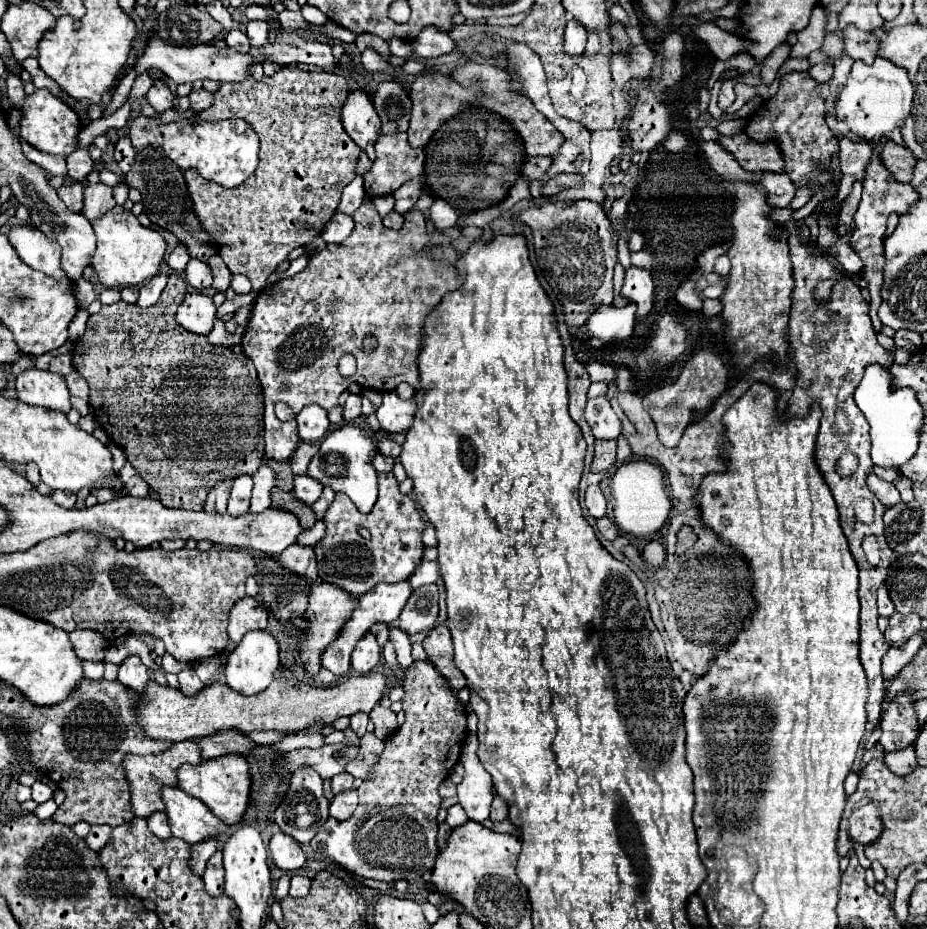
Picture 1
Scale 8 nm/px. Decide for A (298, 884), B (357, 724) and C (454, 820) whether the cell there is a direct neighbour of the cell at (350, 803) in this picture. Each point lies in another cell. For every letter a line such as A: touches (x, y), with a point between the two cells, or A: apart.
A: apart
B: apart
C: apart

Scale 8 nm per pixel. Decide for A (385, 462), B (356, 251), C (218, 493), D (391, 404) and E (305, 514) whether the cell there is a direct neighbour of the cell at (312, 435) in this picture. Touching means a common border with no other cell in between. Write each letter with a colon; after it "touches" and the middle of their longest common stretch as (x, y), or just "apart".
A: apart
B: touches (312, 403)
C: apart
D: apart
E: apart

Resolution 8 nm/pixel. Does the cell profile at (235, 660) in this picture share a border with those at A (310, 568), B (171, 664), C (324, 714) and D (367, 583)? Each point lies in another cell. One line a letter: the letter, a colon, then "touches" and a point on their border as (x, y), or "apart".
A: apart
B: apart
C: touches (251, 694)
D: apart

